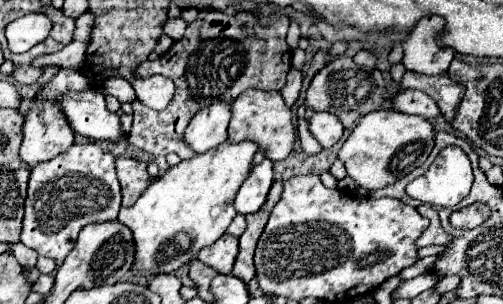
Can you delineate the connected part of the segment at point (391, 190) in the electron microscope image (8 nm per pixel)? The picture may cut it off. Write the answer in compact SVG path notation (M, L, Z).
M402 178L402 180L398 180L398 182L394 182L394 184L392 184L392 186L388 186L388 188L382 188L382 190L376 190L376 192L370 192L370 196L372 196L372 198L392 196L392 198L398 198L398 200L402 200L402 202L406 202L406 204L420 206L420 202L418 202L418 200L408 200L408 196L406 196L404 188L406 188L406 178Z

